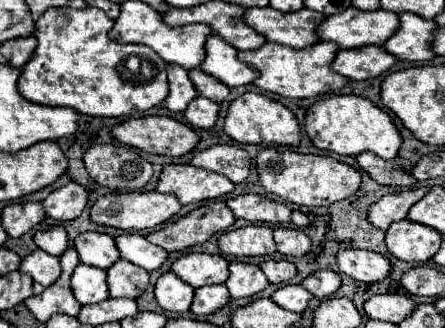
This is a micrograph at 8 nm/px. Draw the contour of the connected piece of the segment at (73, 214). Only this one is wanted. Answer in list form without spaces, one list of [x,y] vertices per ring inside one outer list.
[[[69,182],[69,184],[53,190],[43,200],[45,214],[59,222],[77,218],[83,212],[85,204],[87,204],[87,190],[75,182]]]

